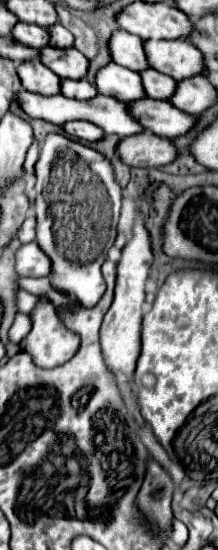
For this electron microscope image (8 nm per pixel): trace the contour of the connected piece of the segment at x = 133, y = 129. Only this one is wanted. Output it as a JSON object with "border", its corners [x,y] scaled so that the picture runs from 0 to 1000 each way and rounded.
{"border":[[[119,164],[83,167],[83,182],[101,189],[101,200],[147,215],[202,215],[248,225],[303,225],[312,218],[404,218],[440,229],[459,229],[486,244],[532,244],[550,251],[615,247],[624,240],[661,240],[651,225],[587,204],[587,189],[550,182],[514,182],[514,175],[440,175],[422,182],[321,182],[303,175],[174,175]]]}

